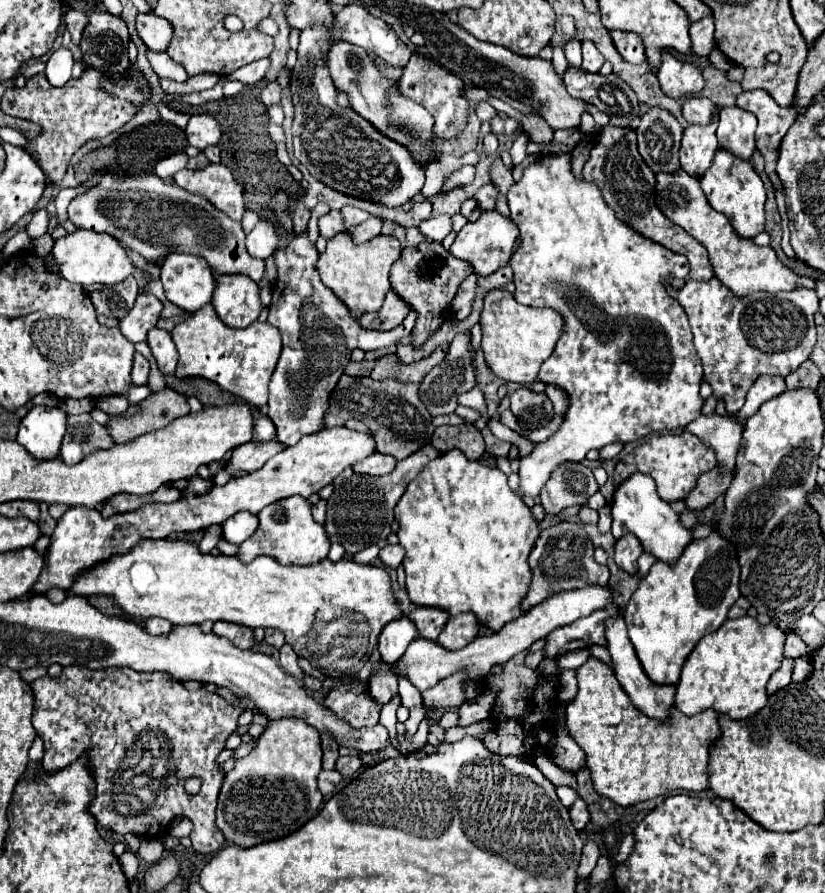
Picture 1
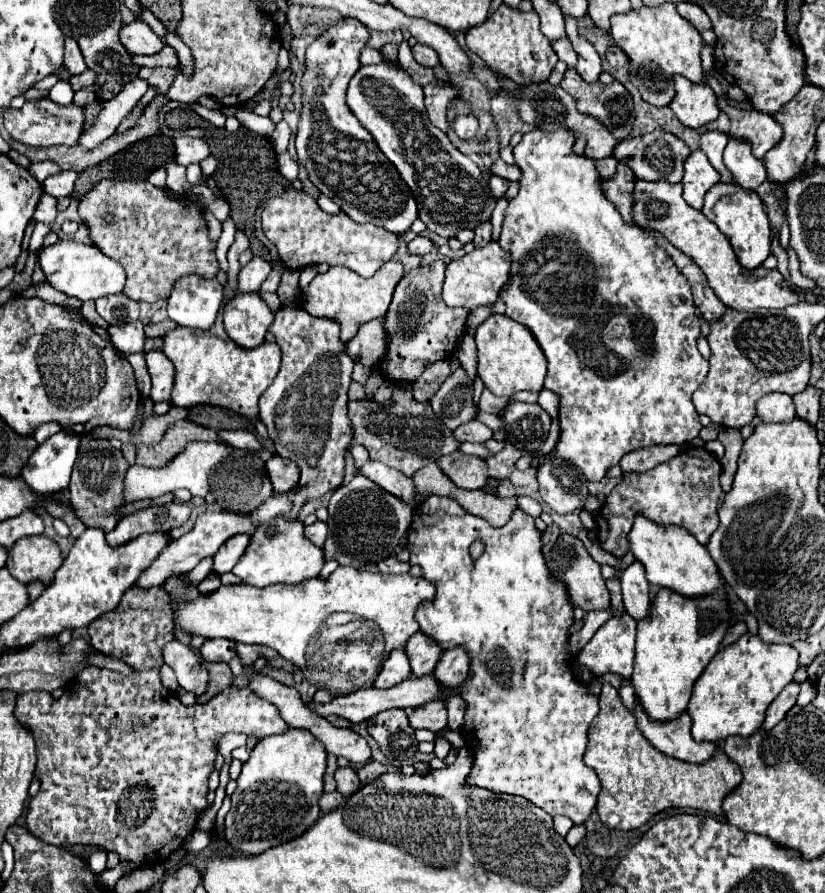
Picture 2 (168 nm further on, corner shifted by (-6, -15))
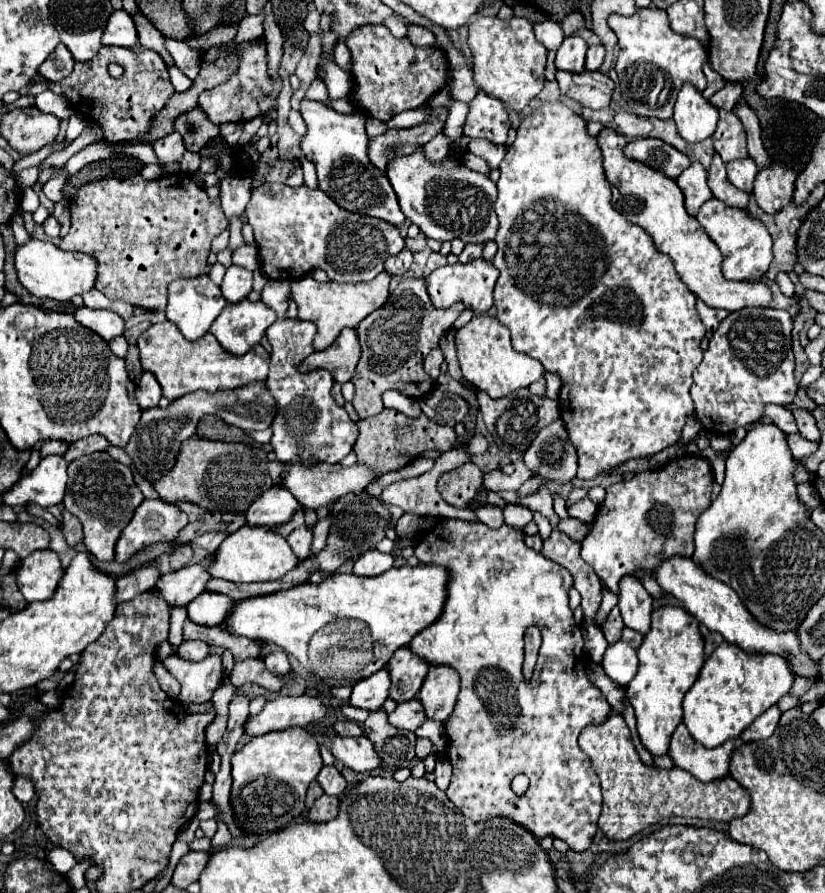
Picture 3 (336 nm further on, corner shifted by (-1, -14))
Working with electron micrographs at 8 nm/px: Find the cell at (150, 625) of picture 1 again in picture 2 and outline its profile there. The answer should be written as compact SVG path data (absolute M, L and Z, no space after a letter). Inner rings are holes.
M170 641L164 647L164 663L176 673L178 685L184 691L200 697L208 687L208 671L200 665L196 653L180 641Z

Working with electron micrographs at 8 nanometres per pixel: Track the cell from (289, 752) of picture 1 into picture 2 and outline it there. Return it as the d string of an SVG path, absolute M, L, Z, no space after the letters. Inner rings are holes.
M292 729L272 735L268 739L260 739L256 747L250 751L250 759L242 765L242 773L238 777L238 787L232 793L232 807L226 815L226 841L234 845L238 851L246 855L258 855L270 847L282 845L300 837L308 831L320 817L318 801L322 797L322 775L326 771L326 749L324 745L306 729Z

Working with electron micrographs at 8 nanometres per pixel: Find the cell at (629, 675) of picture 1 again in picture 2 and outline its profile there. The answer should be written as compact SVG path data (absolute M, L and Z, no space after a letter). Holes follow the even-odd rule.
M636 703L636 719L642 735L668 757L688 763L706 763L718 751L718 743L696 743L692 739L690 735L692 719L688 713L682 713L672 721L658 723L648 719L640 703Z

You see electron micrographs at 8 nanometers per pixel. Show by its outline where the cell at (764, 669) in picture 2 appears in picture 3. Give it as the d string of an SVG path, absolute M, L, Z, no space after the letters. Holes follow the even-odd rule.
M723 642L703 664L699 678L685 694L683 722L693 740L705 748L735 740L769 706L789 692L793 674L779 654L749 654L737 644Z

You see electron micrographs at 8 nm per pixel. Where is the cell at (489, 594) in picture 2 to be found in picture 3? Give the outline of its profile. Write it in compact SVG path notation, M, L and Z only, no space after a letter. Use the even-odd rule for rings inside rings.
M435 518L435 526L427 532L421 534L421 540L417 542L415 546L415 556L419 558L421 564L437 564L437 566L443 566L447 568L447 574L449 574L449 582L447 582L447 600L445 600L445 606L443 606L443 612L441 616L427 628L423 628L409 644L409 648L425 658L429 664L449 664L453 666L459 676L461 676L461 692L459 692L459 700L455 704L455 710L453 714L447 718L445 722L445 730L447 730L447 740L449 740L449 746L445 750L445 756L449 756L451 760L451 766L453 766L453 776L451 776L451 784L449 788L445 790L447 792L447 798L467 816L471 818L473 822L485 822L485 820L491 820L493 816L509 816L513 818L515 822L527 826L537 838L545 838L545 836L553 836L553 838L561 838L569 844L569 848L573 850L587 850L589 844L591 844L591 838L595 836L597 832L597 818L601 814L601 788L599 788L599 778L595 774L595 770L591 768L591 762L589 758L581 752L581 748L577 746L577 738L579 738L579 732L587 726L587 724L601 724L607 714L609 714L609 704L607 700L603 698L603 694L587 680L587 674L585 674L585 652L583 652L583 638L581 638L581 628L579 624L573 620L573 612L569 608L569 590L573 586L573 578L571 574L547 560L543 554L535 552L533 548L529 548L525 544L525 532L519 530L519 528L511 528L507 524L503 524L501 528L493 530L481 522L467 522L467 520L453 520L453 518ZM529 626L537 626L541 630L541 648L539 648L539 658L537 658L537 664L535 664L535 670L533 670L533 676L531 680L525 680L523 676L523 634ZM519 774L525 774L531 784L527 788L527 792L523 796L517 796L513 790L511 790L511 780Z

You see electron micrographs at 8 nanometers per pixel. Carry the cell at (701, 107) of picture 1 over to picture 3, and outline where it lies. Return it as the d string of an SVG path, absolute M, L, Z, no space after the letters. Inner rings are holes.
M713 154L713 162L711 162L711 168L709 168L707 184L709 184L711 192L713 192L713 196L723 200L727 206L747 208L749 194L743 194L743 190L735 190L735 186L731 186L731 182L727 180L727 174L725 174L725 164L719 158L719 154Z

